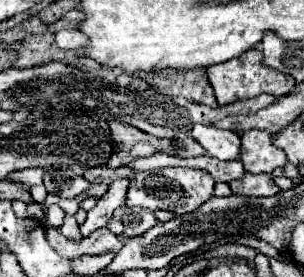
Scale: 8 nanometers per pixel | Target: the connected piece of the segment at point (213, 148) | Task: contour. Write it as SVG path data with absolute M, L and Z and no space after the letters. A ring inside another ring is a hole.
M194 125L190 135L206 149L208 155L220 161L234 161L240 155L240 135L222 131L212 125Z

